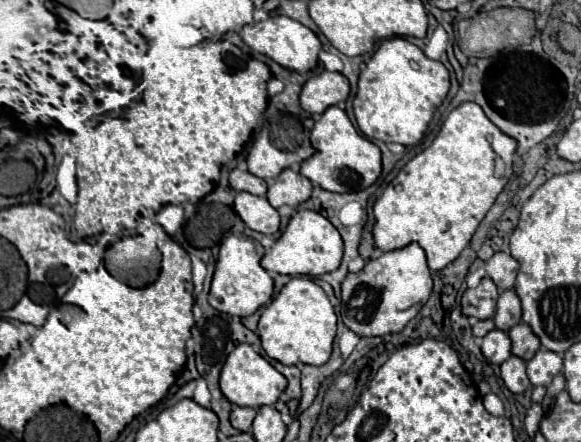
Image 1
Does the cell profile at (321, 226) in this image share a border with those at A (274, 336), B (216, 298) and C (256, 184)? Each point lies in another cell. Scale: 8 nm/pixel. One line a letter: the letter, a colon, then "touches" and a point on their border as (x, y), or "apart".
A: touches (303, 275)
B: touches (264, 267)
C: apart

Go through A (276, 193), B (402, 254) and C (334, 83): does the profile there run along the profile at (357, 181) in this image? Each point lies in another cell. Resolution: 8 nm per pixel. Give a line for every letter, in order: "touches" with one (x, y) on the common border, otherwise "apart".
A: touches (307, 177)
B: apart
C: touches (326, 109)

